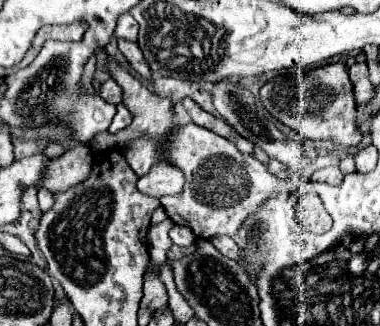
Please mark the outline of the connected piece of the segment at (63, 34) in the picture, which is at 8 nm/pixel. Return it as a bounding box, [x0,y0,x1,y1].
[18,22,86,68]

